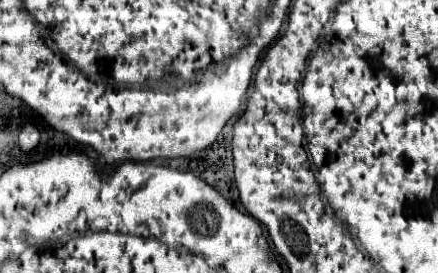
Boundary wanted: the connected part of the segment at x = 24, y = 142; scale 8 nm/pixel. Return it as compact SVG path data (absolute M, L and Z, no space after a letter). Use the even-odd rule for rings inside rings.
M23 125L19 131L19 147L23 151L31 151L39 145L39 129L35 125Z

